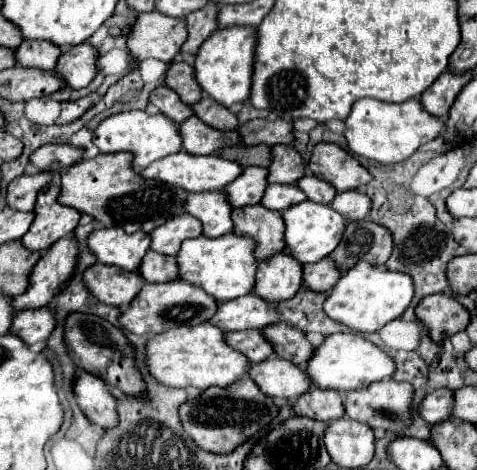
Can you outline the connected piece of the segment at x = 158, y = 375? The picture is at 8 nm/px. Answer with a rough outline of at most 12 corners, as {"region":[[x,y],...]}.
{"region":[[210,322],[146,342],[148,374],[170,388],[226,388],[248,360]]}

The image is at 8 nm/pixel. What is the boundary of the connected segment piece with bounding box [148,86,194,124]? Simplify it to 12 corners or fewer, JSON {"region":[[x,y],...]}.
{"region":[[166,86],[152,90],[148,100],[164,116],[182,124],[194,114]]}

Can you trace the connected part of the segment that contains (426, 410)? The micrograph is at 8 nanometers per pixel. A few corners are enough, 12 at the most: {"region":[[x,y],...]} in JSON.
{"region":[[448,388],[434,390],[418,404],[426,424],[450,418],[452,396]]}

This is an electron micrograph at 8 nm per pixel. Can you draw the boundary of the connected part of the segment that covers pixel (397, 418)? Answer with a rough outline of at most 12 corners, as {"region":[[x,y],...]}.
{"region":[[380,380],[346,392],[344,416],[402,432],[412,386]]}

